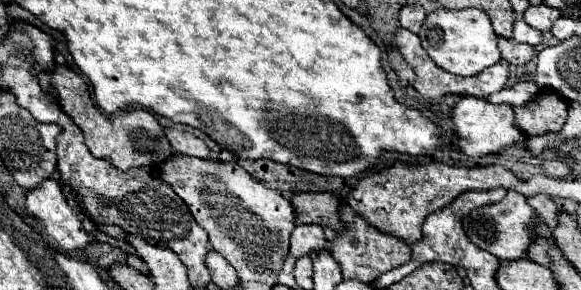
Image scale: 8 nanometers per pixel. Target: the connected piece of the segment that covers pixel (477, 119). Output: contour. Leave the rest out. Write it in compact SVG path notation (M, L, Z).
M464 96L452 110L454 132L458 136L460 150L470 158L480 158L486 154L496 154L514 144L522 144L526 140L524 132L514 126L514 110L508 104L490 104L484 98Z

